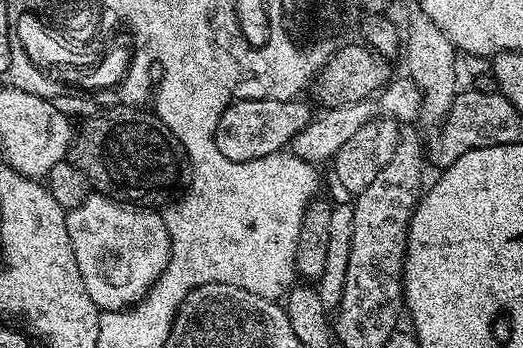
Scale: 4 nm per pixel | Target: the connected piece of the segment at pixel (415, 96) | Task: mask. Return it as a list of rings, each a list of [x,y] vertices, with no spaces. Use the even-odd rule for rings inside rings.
[[[408,78],[390,79],[389,83],[382,87],[376,96],[363,98],[363,102],[355,102],[355,106],[339,106],[338,108],[326,108],[320,114],[314,115],[299,134],[291,142],[291,151],[294,156],[314,166],[332,161],[333,155],[343,146],[343,142],[355,134],[363,126],[380,121],[382,118],[392,118],[398,122],[413,122],[418,119],[421,111],[421,91],[417,84]]]

